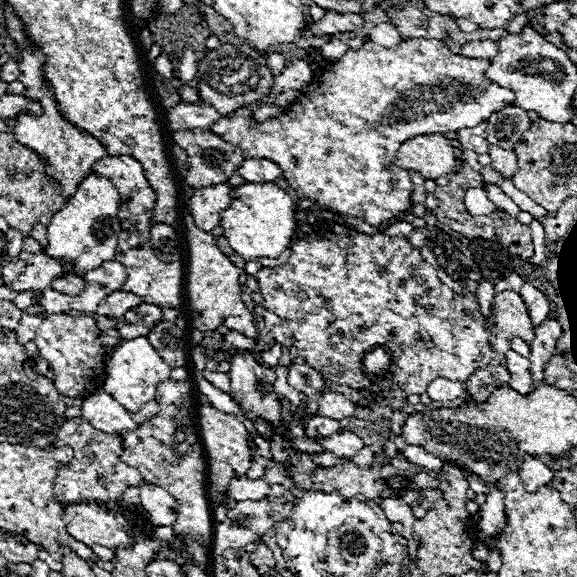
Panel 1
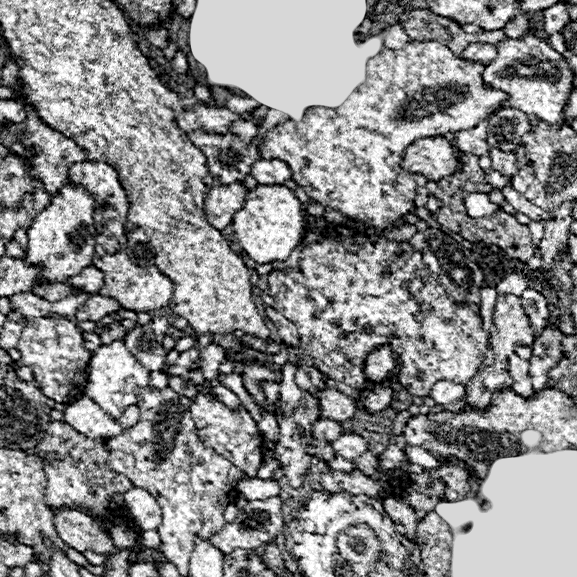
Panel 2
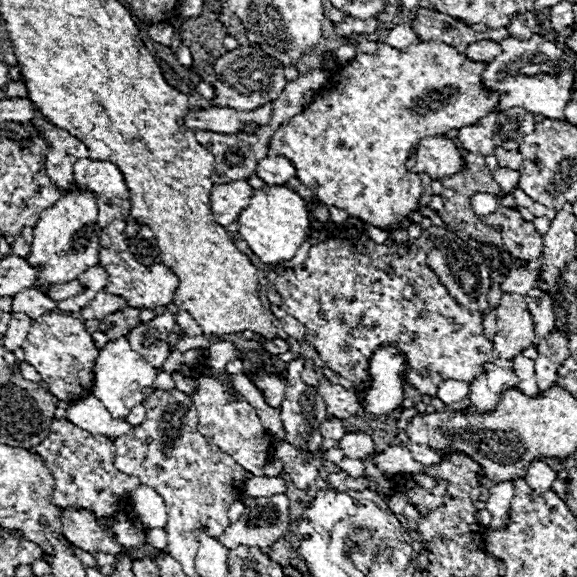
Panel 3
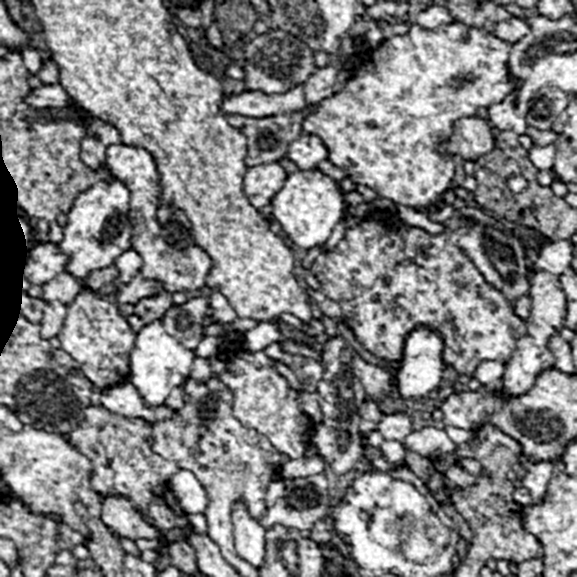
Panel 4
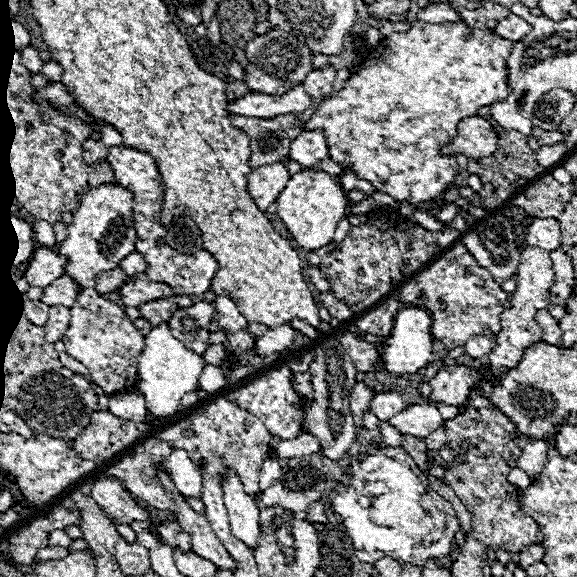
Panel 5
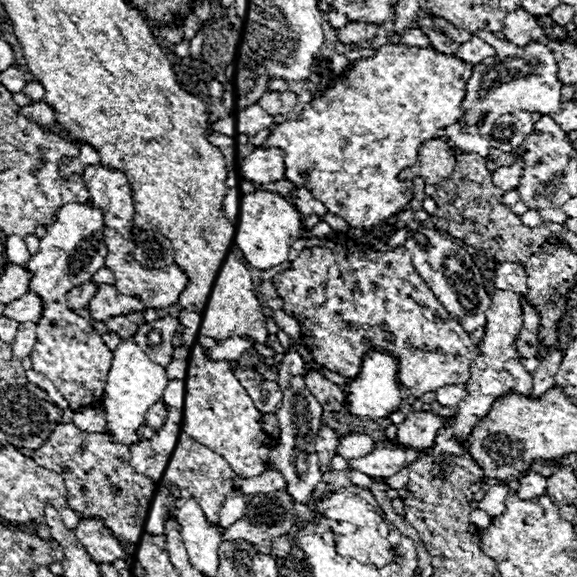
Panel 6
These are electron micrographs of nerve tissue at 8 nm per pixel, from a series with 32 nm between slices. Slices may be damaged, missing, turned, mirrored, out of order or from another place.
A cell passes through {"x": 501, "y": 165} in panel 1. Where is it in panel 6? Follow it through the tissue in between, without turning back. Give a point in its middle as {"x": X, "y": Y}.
{"x": 502, "y": 159}

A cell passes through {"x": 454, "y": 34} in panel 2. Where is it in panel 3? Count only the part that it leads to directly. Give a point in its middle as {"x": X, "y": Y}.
{"x": 433, "y": 26}

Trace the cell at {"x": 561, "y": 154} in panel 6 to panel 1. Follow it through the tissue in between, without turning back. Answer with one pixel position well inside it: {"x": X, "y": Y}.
{"x": 555, "y": 159}

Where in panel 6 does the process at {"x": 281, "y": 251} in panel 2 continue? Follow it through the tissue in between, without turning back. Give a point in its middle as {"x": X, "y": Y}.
{"x": 265, "y": 225}

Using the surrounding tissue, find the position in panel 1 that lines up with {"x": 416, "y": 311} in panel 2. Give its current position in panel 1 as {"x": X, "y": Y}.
{"x": 414, "y": 310}

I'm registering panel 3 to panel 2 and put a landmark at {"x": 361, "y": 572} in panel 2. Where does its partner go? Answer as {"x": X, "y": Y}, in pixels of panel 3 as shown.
{"x": 366, "y": 570}

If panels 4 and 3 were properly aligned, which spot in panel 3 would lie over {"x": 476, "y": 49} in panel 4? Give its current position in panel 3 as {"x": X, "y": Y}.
{"x": 445, "y": 70}

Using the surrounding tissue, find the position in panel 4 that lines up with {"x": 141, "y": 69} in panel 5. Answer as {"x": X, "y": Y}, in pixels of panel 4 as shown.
{"x": 141, "y": 70}

